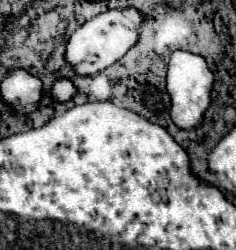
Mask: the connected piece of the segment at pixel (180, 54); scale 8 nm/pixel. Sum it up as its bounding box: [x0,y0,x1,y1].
[167,50,215,130]

